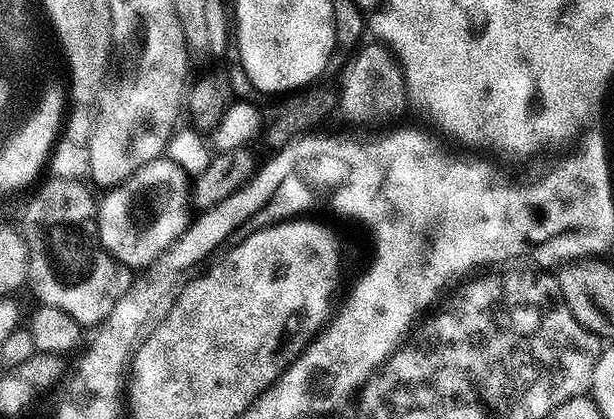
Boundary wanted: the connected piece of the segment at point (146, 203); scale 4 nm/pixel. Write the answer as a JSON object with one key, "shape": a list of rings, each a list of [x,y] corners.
{"shape":[[[147,168],[147,172],[136,170],[139,176],[133,174],[135,180],[128,178],[131,184],[123,181],[123,192],[111,188],[115,196],[107,192],[111,200],[119,200],[119,208],[123,208],[123,228],[115,228],[115,232],[107,232],[103,228],[103,236],[98,239],[102,251],[110,256],[116,264],[132,270],[142,270],[149,267],[173,241],[180,236],[189,223],[185,208],[189,206],[189,176],[180,168]]]}

